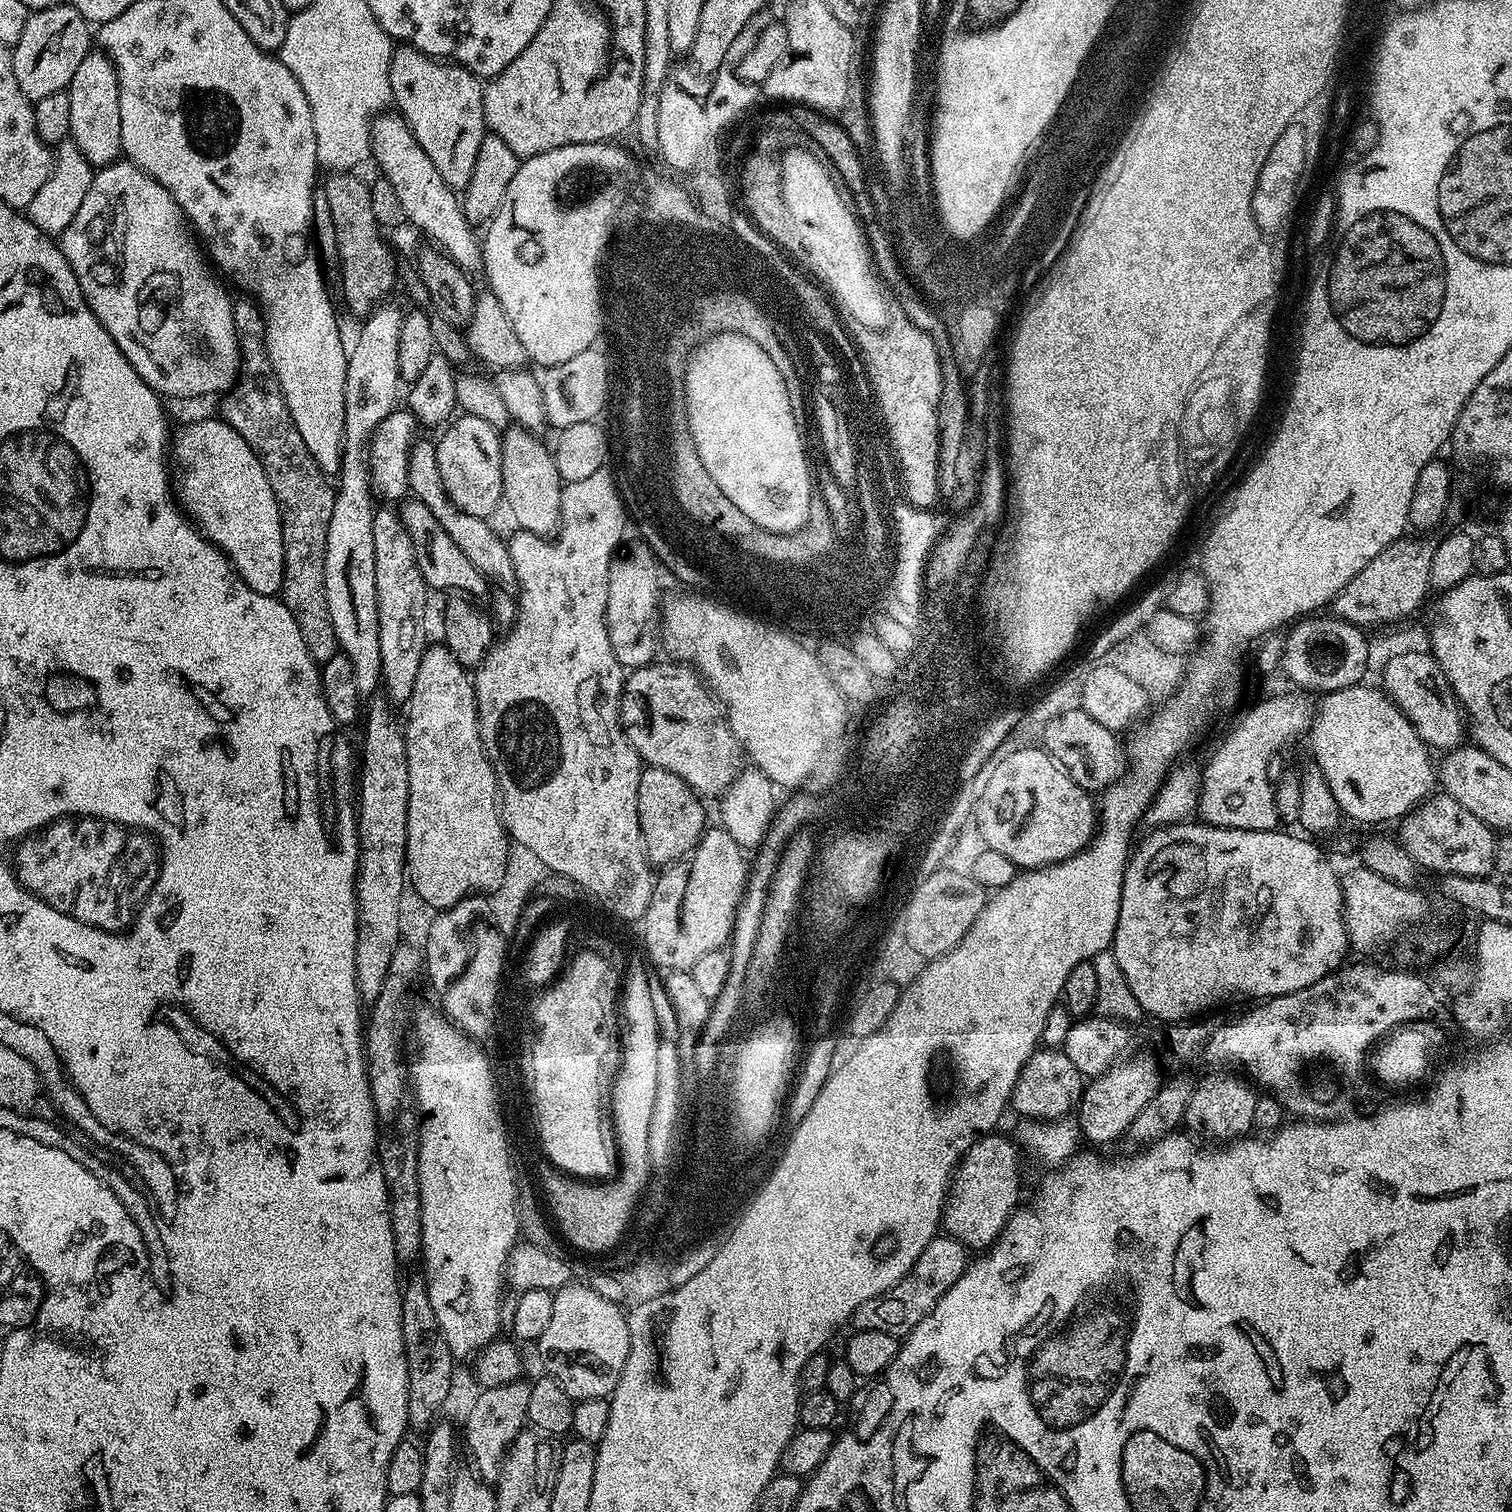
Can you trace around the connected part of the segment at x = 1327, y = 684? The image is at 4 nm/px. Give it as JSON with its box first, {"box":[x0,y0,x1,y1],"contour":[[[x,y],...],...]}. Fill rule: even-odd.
{"box":[1282,618,1368,694],"contour":[[[1320,618],[1303,619],[1286,638],[1282,672],[1288,675],[1289,685],[1308,694],[1327,694],[1361,683],[1368,668],[1367,635],[1339,618],[1316,619]]]}

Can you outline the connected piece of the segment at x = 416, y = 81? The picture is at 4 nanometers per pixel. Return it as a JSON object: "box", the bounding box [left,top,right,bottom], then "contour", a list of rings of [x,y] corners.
{"box":[390,46,486,190],"contour":[[[400,46],[393,51],[390,58],[390,90],[395,111],[408,123],[414,138],[418,138],[418,144],[422,146],[422,150],[426,150],[430,162],[434,162],[438,174],[442,174],[442,178],[454,190],[463,190],[470,182],[470,174],[474,174],[474,162],[478,162],[478,150],[486,135],[485,85],[481,77],[455,62],[427,56],[411,46]]]}

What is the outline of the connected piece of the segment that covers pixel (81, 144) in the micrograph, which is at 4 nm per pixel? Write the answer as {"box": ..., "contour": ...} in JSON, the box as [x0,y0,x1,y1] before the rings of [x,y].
{"box":[66,50,124,169],"contour":[[[89,50],[82,58],[74,78],[66,89],[70,98],[70,139],[86,154],[93,169],[105,168],[121,159],[122,126],[124,115],[120,113],[120,87],[118,74],[112,59],[100,50]]]}

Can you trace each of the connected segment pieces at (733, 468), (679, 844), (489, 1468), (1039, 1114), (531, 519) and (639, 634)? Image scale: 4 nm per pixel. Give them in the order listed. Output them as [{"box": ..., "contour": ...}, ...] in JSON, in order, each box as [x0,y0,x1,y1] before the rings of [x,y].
[{"box":[688,332,814,528],"contour":[[[729,332],[723,338],[714,338],[705,346],[700,347],[700,356],[696,356],[696,364],[692,364],[692,376],[688,376],[688,396],[692,396],[692,428],[696,428],[696,444],[700,444],[699,457],[703,464],[712,468],[712,476],[720,479],[726,486],[728,496],[736,496],[740,504],[748,512],[752,512],[753,519],[760,519],[767,528],[800,528],[802,518],[808,513],[808,507],[814,501],[812,495],[812,472],[808,469],[808,456],[804,453],[804,440],[800,437],[800,424],[797,409],[784,396],[784,384],[780,384],[780,376],[776,376],[776,368],[768,364],[766,358],[759,353],[758,348],[747,345],[737,333]]]},{"box":[638,767,706,865],"contour":[[[645,767],[638,782],[638,814],[640,815],[640,829],[644,835],[644,849],[648,851],[648,859],[653,865],[668,864],[671,860],[683,861],[692,849],[700,842],[700,837],[706,831],[704,824],[704,808],[701,797],[678,774],[670,774],[661,768]]]},{"box":[462,1378,532,1482],"contour":[[[521,1378],[509,1385],[483,1389],[480,1397],[472,1404],[468,1412],[468,1422],[462,1434],[462,1440],[468,1443],[468,1452],[472,1455],[471,1467],[475,1475],[485,1482],[496,1482],[500,1479],[500,1468],[504,1464],[504,1455],[514,1442],[518,1433],[525,1431],[530,1410],[530,1390],[532,1384]]]},{"box":[1010,1046,1085,1122],"contour":[[[1044,1046],[1030,1057],[1024,1067],[1012,1091],[1010,1108],[1028,1122],[1060,1122],[1079,1109],[1085,1087],[1085,1077],[1081,1076],[1078,1066],[1070,1062],[1064,1051]]]},{"box":[502,426,562,538],"contour":[[[511,426],[502,432],[502,486],[504,487],[503,503],[512,511],[516,519],[517,529],[529,532],[535,536],[552,538],[560,528],[560,507],[562,506],[562,481],[558,474],[556,457],[546,445],[540,441],[541,437],[535,432],[527,432],[525,428]]]},{"box":[606,543,662,670],"contour":[[[637,543],[629,552],[621,551],[613,559],[606,594],[606,626],[610,634],[610,646],[620,667],[625,670],[645,668],[657,659],[656,648],[658,652],[658,637],[662,627],[662,568],[651,549],[643,543]]]}]

